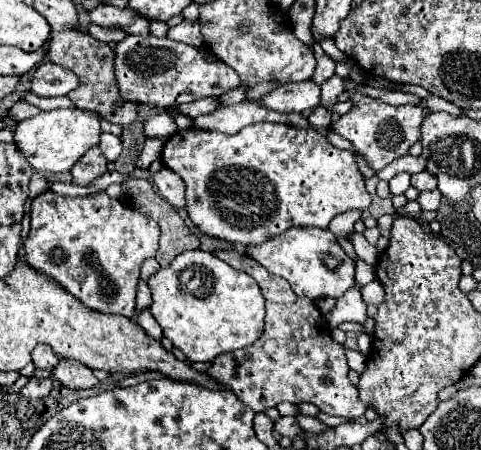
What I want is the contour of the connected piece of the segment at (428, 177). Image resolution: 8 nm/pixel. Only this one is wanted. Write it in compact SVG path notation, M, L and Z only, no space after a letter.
M428 170L424 172L418 172L418 174L412 174L412 186L416 190L434 190L436 188L436 176L430 174Z

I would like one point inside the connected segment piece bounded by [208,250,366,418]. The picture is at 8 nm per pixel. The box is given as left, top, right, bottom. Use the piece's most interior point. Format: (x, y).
(295, 360)

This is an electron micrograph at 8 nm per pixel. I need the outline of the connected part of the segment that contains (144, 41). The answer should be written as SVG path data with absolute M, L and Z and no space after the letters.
M128 36L116 46L116 80L122 96L140 104L152 104L156 108L168 108L184 102L194 102L206 96L220 96L242 84L240 76L218 60L206 46L196 48L190 44L174 42L170 38L142 38Z

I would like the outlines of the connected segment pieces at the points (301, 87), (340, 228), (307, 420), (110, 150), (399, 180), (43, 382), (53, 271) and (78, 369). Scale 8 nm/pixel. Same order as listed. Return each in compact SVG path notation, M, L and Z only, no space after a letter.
M312 80L302 82L290 82L282 84L280 88L272 90L270 94L262 96L260 100L254 100L256 104L262 104L276 112L304 112L308 108L314 108L320 104L320 86Z
M348 210L340 216L336 216L332 222L330 222L330 232L334 232L336 236L348 236L348 232L352 232L354 228L354 222L362 216L360 210Z
M298 414L296 418L298 418L300 426L302 426L304 430L308 430L308 432L312 432L312 430L320 430L320 432L326 432L326 424L324 424L324 422L320 422L318 418L310 418L310 416L302 416L302 414Z
M102 134L102 140L100 140L100 150L102 154L106 156L108 162L116 162L116 158L120 156L122 152L122 144L120 144L120 138L114 136L114 134Z
M400 172L390 180L390 194L402 194L406 188L410 188L410 174L408 172Z
M32 376L30 382L20 390L22 396L26 396L28 400L44 400L48 398L52 392L52 378L36 378Z
M52 190L32 200L32 230L24 242L24 258L38 272L54 276L86 306L132 316L140 266L158 252L160 228L154 220L108 198L106 192L86 198L66 198Z
M60 360L54 368L54 380L58 380L64 388L76 392L76 390L88 390L98 384L92 370L78 364L76 360Z

